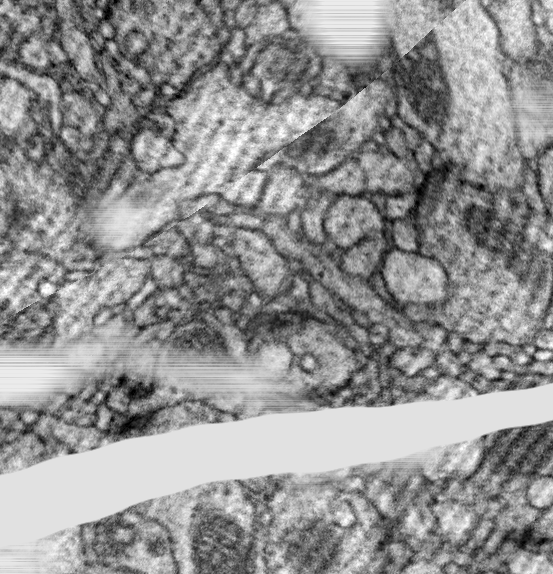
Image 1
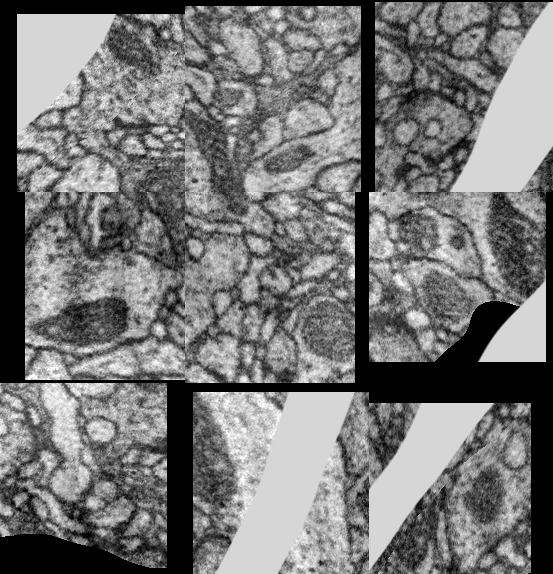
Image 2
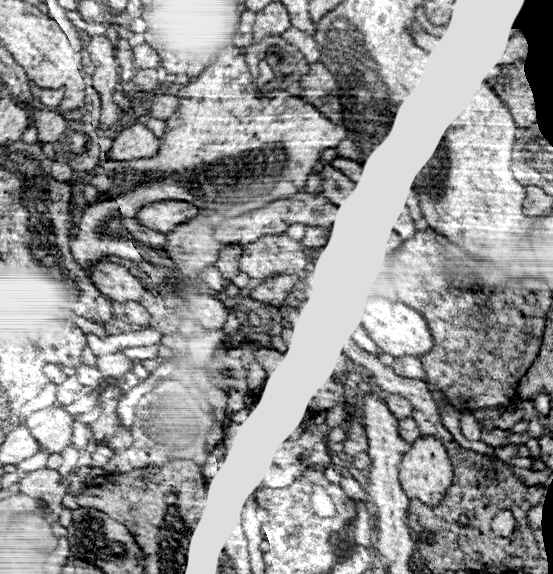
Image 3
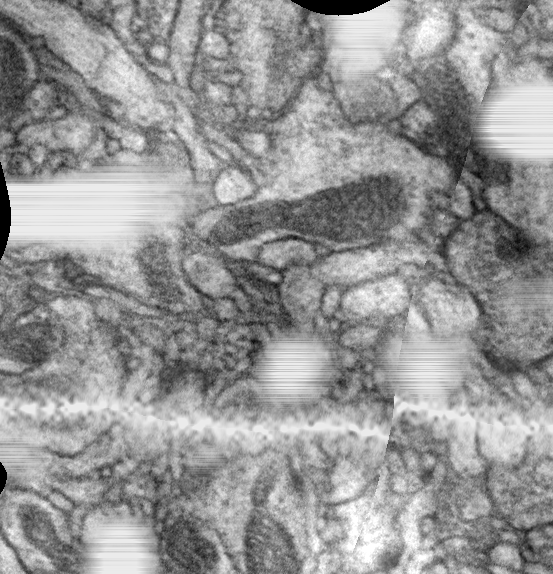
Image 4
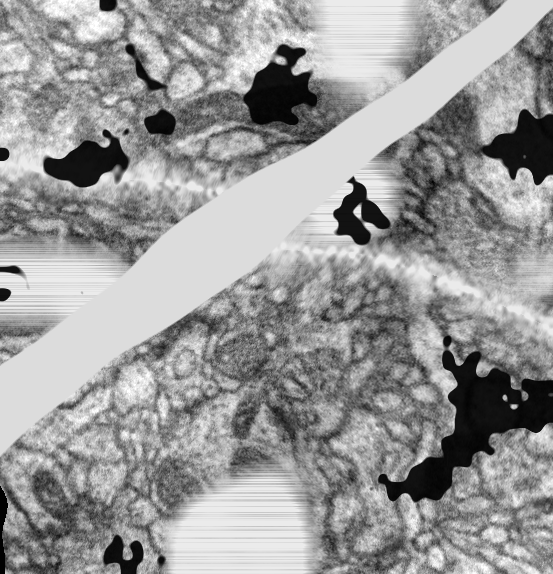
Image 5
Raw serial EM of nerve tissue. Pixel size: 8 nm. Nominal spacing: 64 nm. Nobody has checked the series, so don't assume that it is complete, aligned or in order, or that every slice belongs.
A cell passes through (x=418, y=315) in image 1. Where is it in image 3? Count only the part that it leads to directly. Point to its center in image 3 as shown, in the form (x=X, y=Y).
(x=410, y=366)

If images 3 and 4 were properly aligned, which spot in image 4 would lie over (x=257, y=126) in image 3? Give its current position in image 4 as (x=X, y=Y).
(x=357, y=163)

